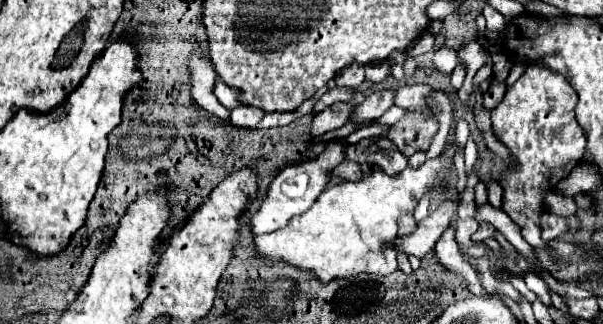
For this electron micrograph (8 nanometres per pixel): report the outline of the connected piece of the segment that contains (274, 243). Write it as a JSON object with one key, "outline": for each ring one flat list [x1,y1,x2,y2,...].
{"outline":[[445,90,444,93,450,100,452,107,453,119,447,141,445,141,445,149,439,157,435,159,427,159,421,167,411,167,407,165,399,175,389,177,383,169,377,169,369,175,365,175,361,181,345,181,339,185,329,185,323,189,321,197,313,203,311,209,307,209,303,215,293,217,287,227,265,233,265,235,257,235,255,237,255,249,265,255,267,259,283,259,291,265,303,267,303,269,311,269,315,271,317,279,321,283,329,283,329,279,335,277,351,277,357,273,381,273,381,275,389,275,397,269,397,259,395,259,395,247,393,241,397,239,397,229,399,229,399,217,401,215,413,215,415,207,419,205,419,201,431,193,435,187,441,187,449,181,451,173,453,173,453,157,459,149,457,141,455,141,456,133,456,105,454,97,451,95,452,91]]}

